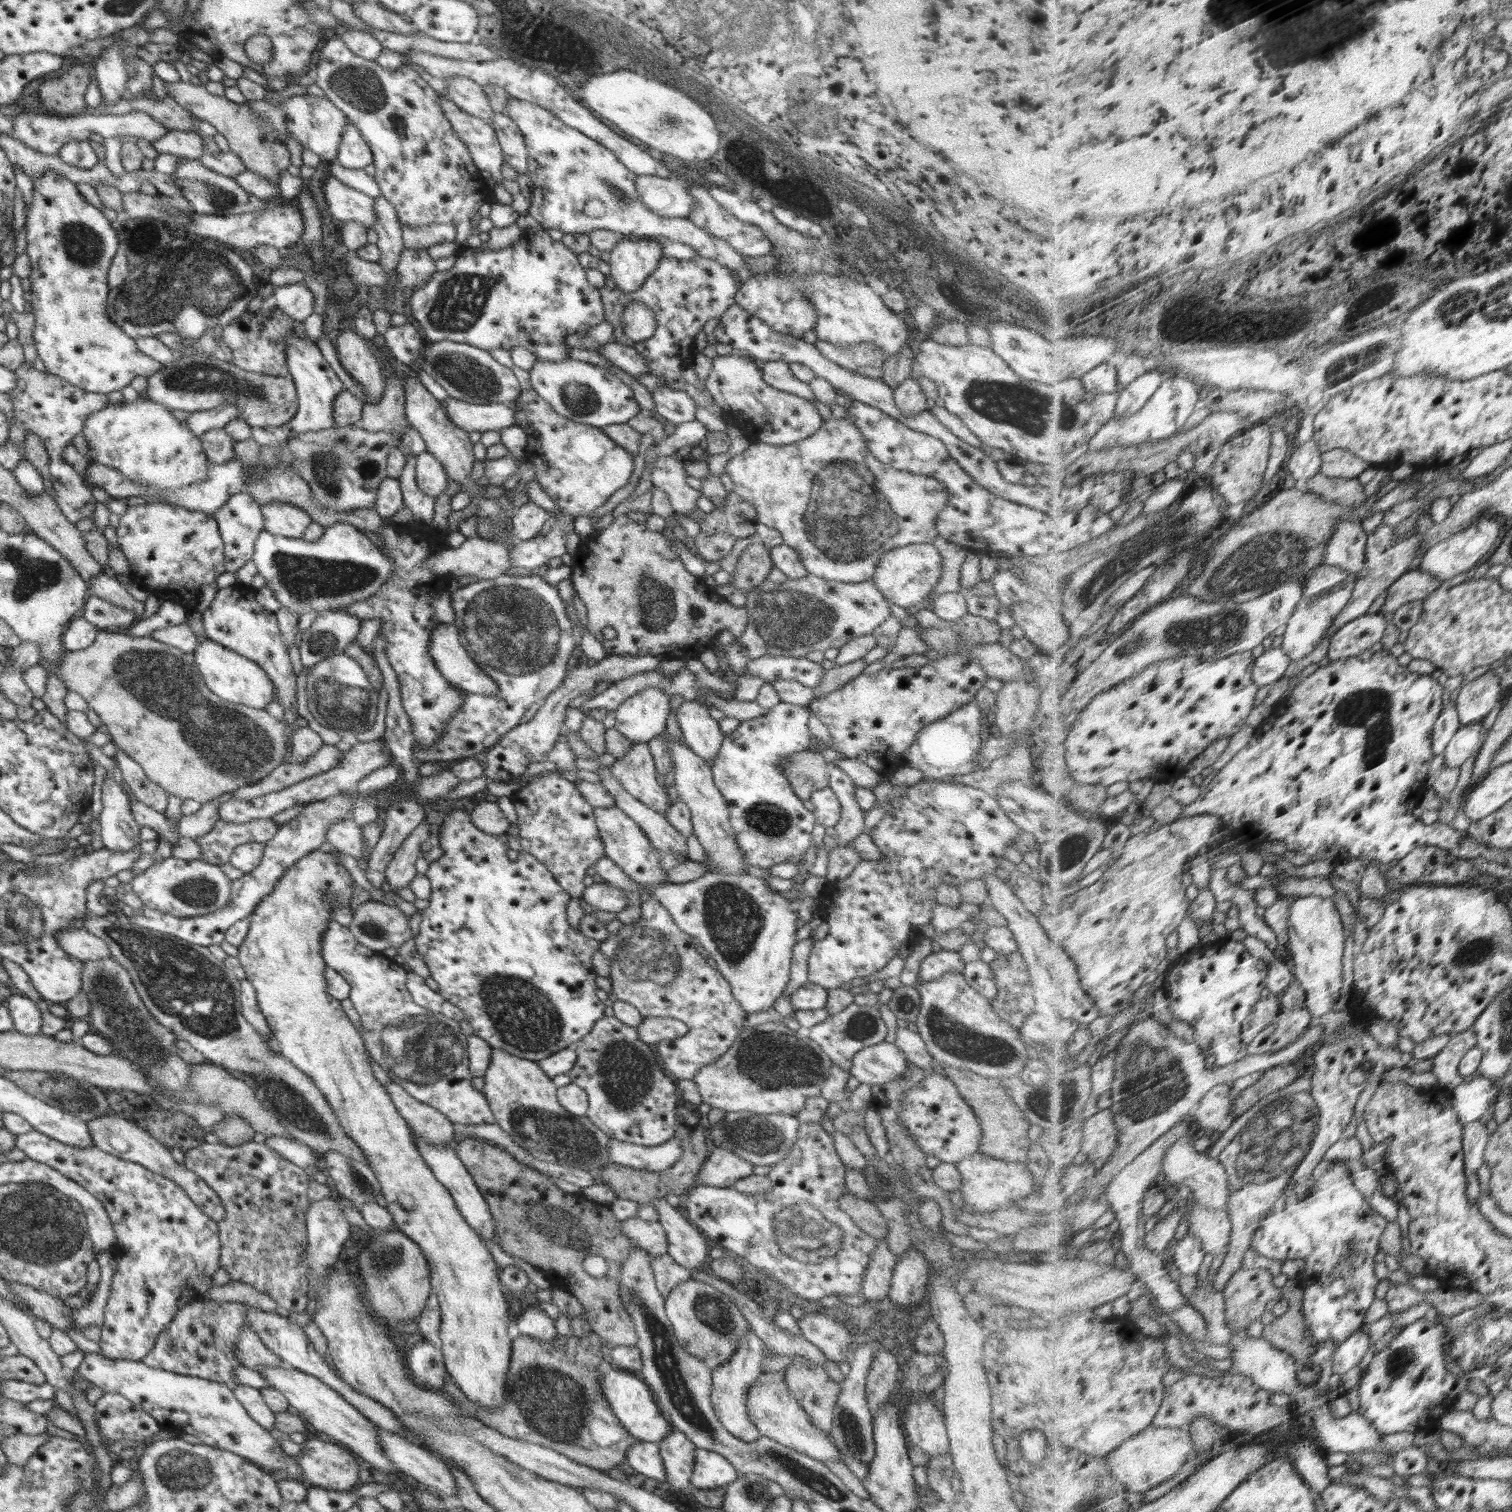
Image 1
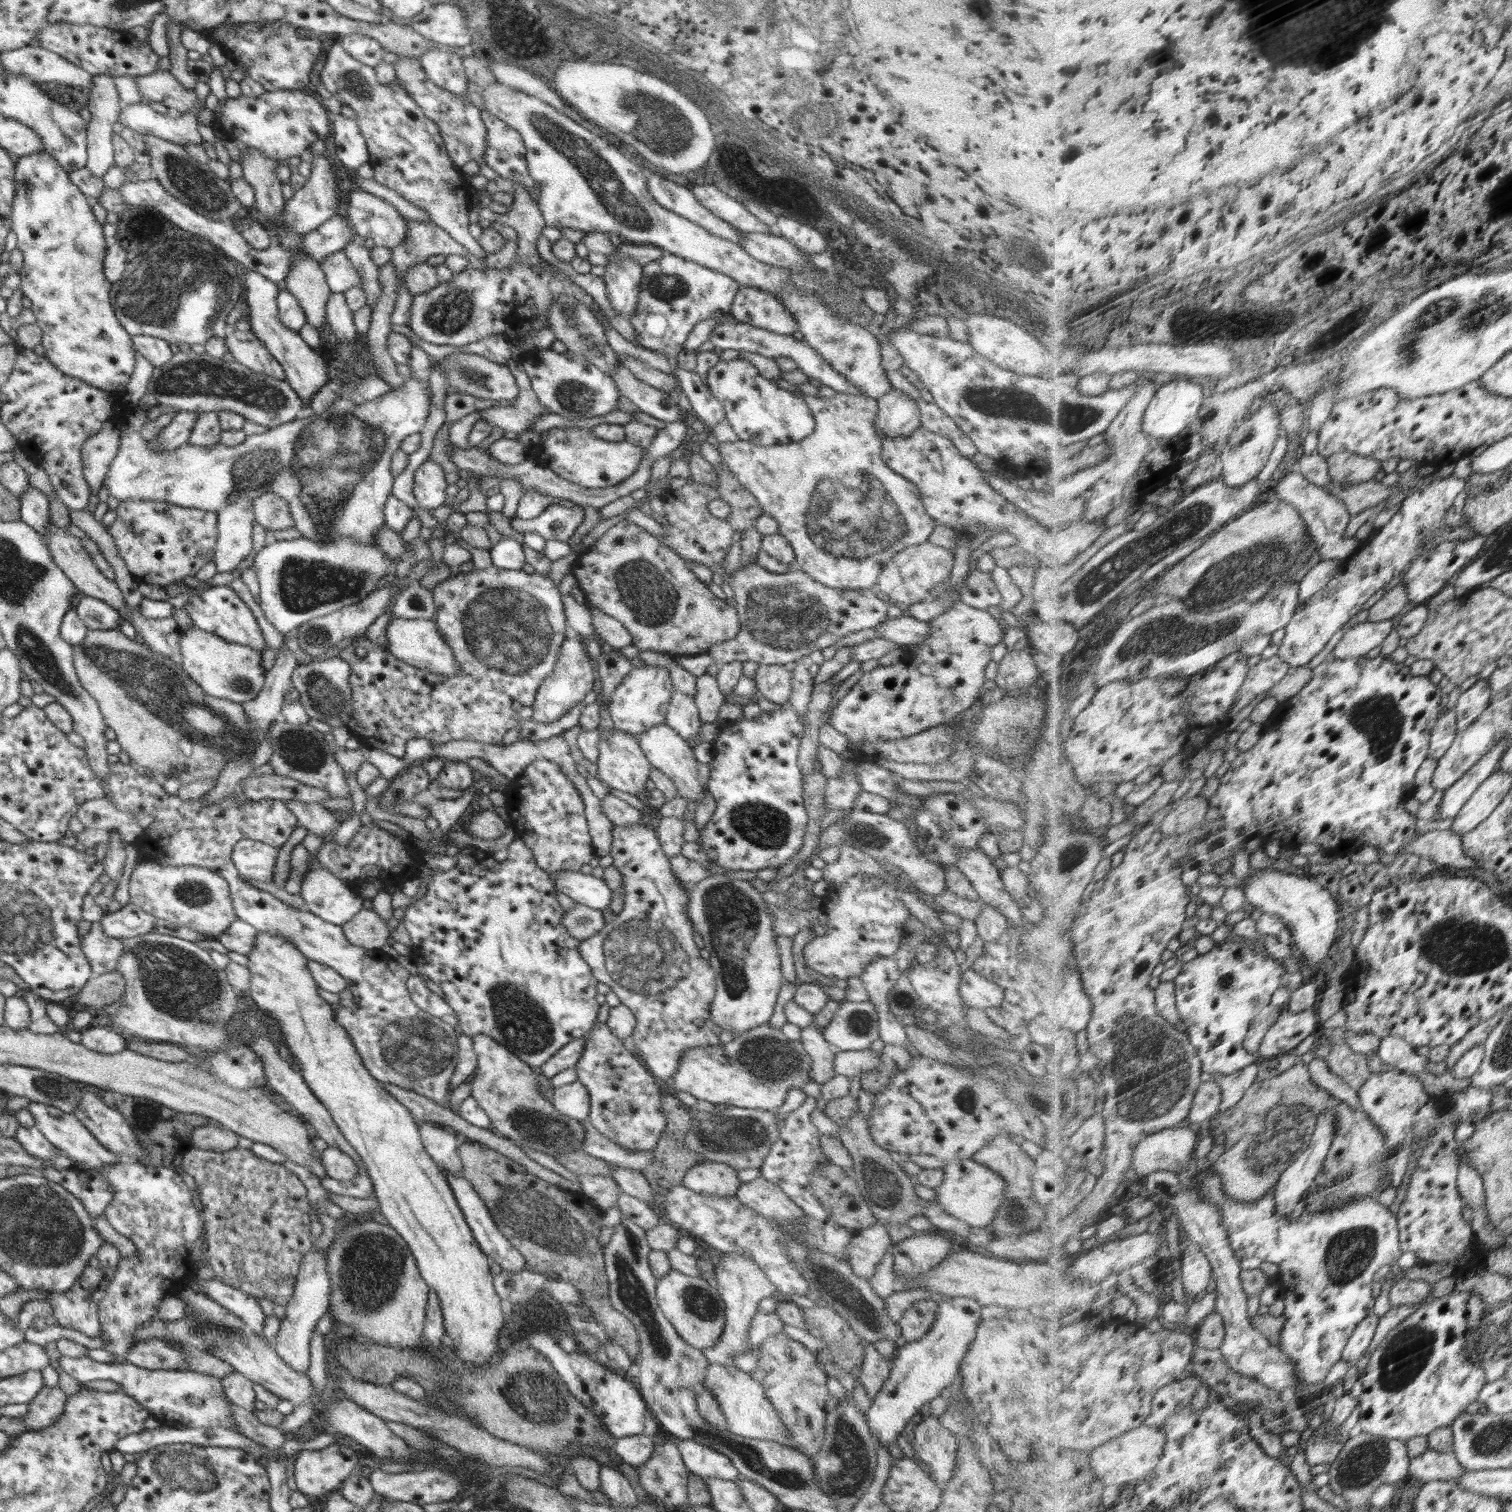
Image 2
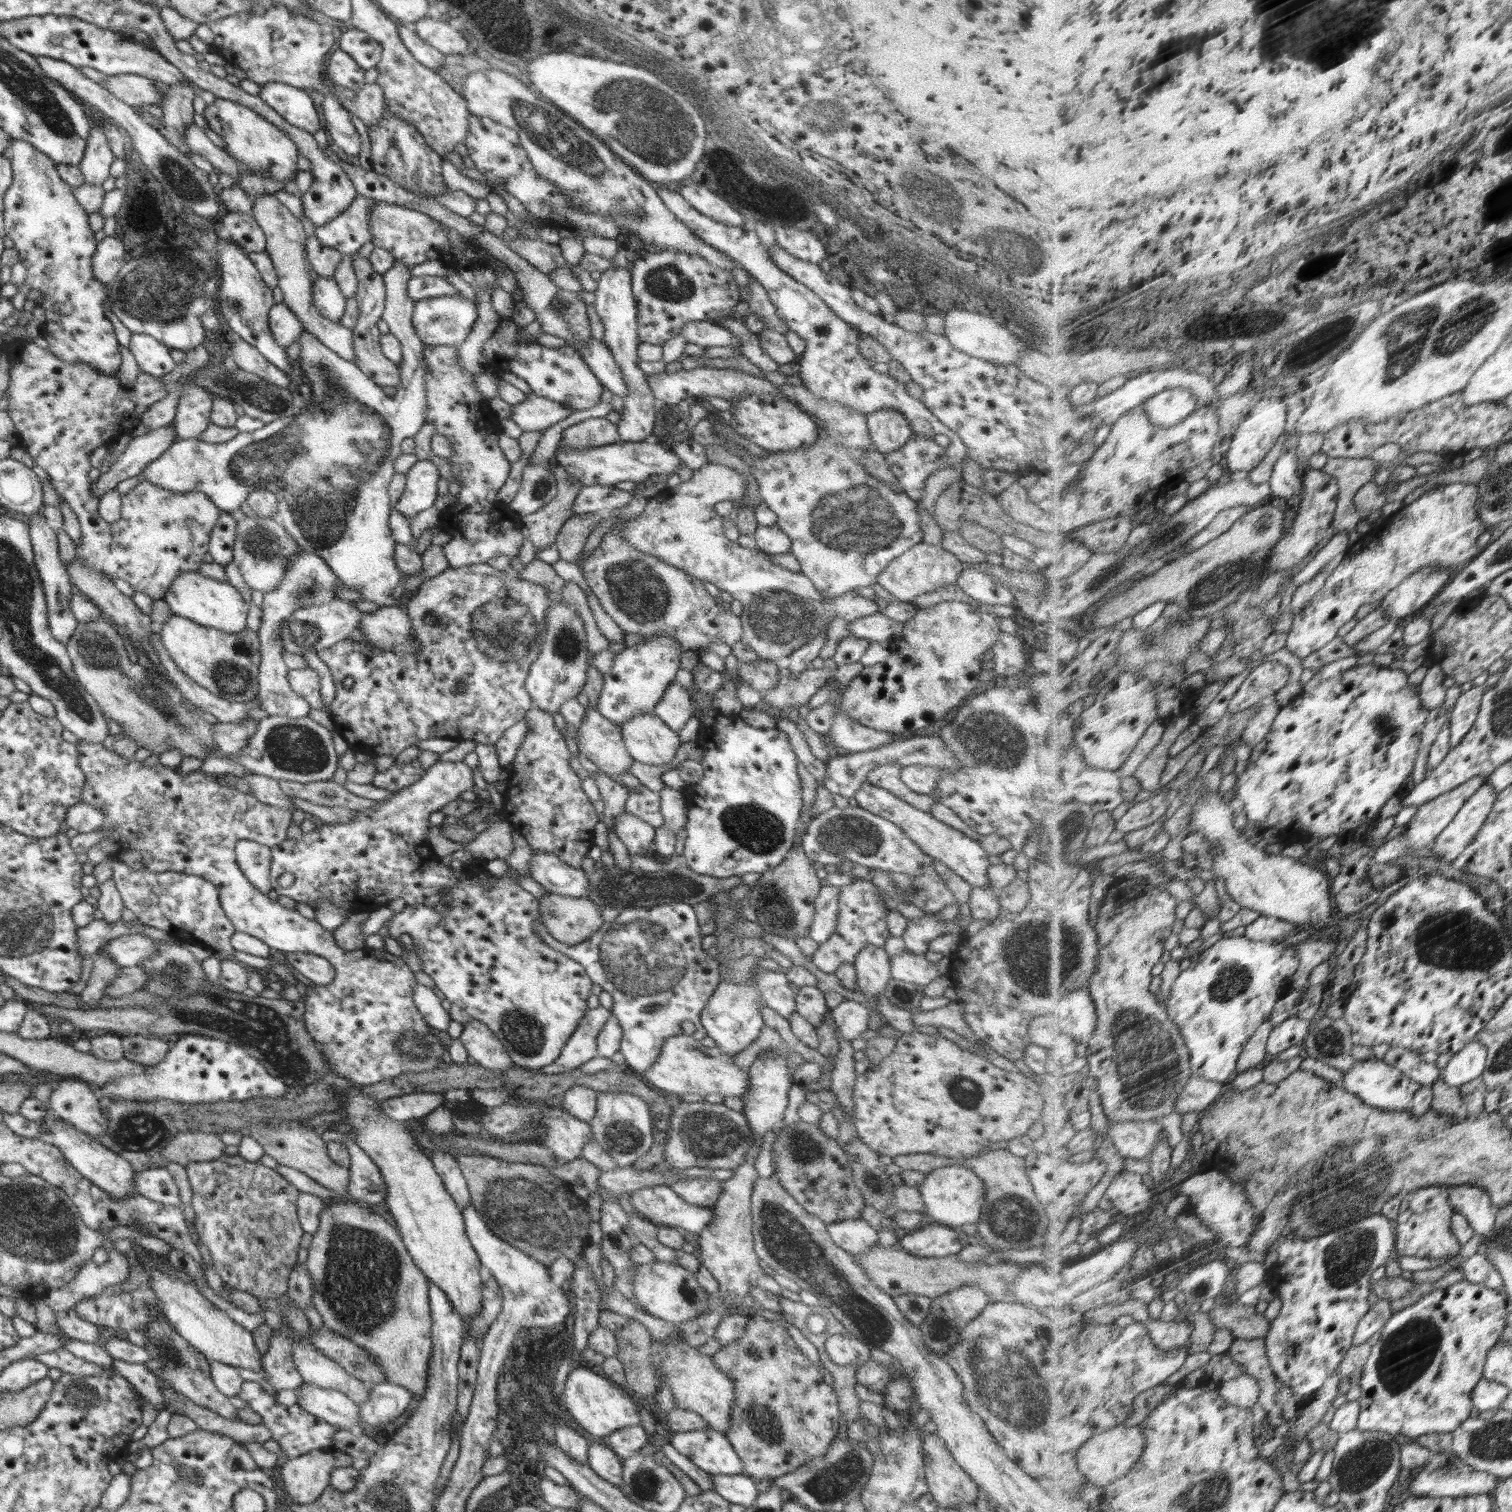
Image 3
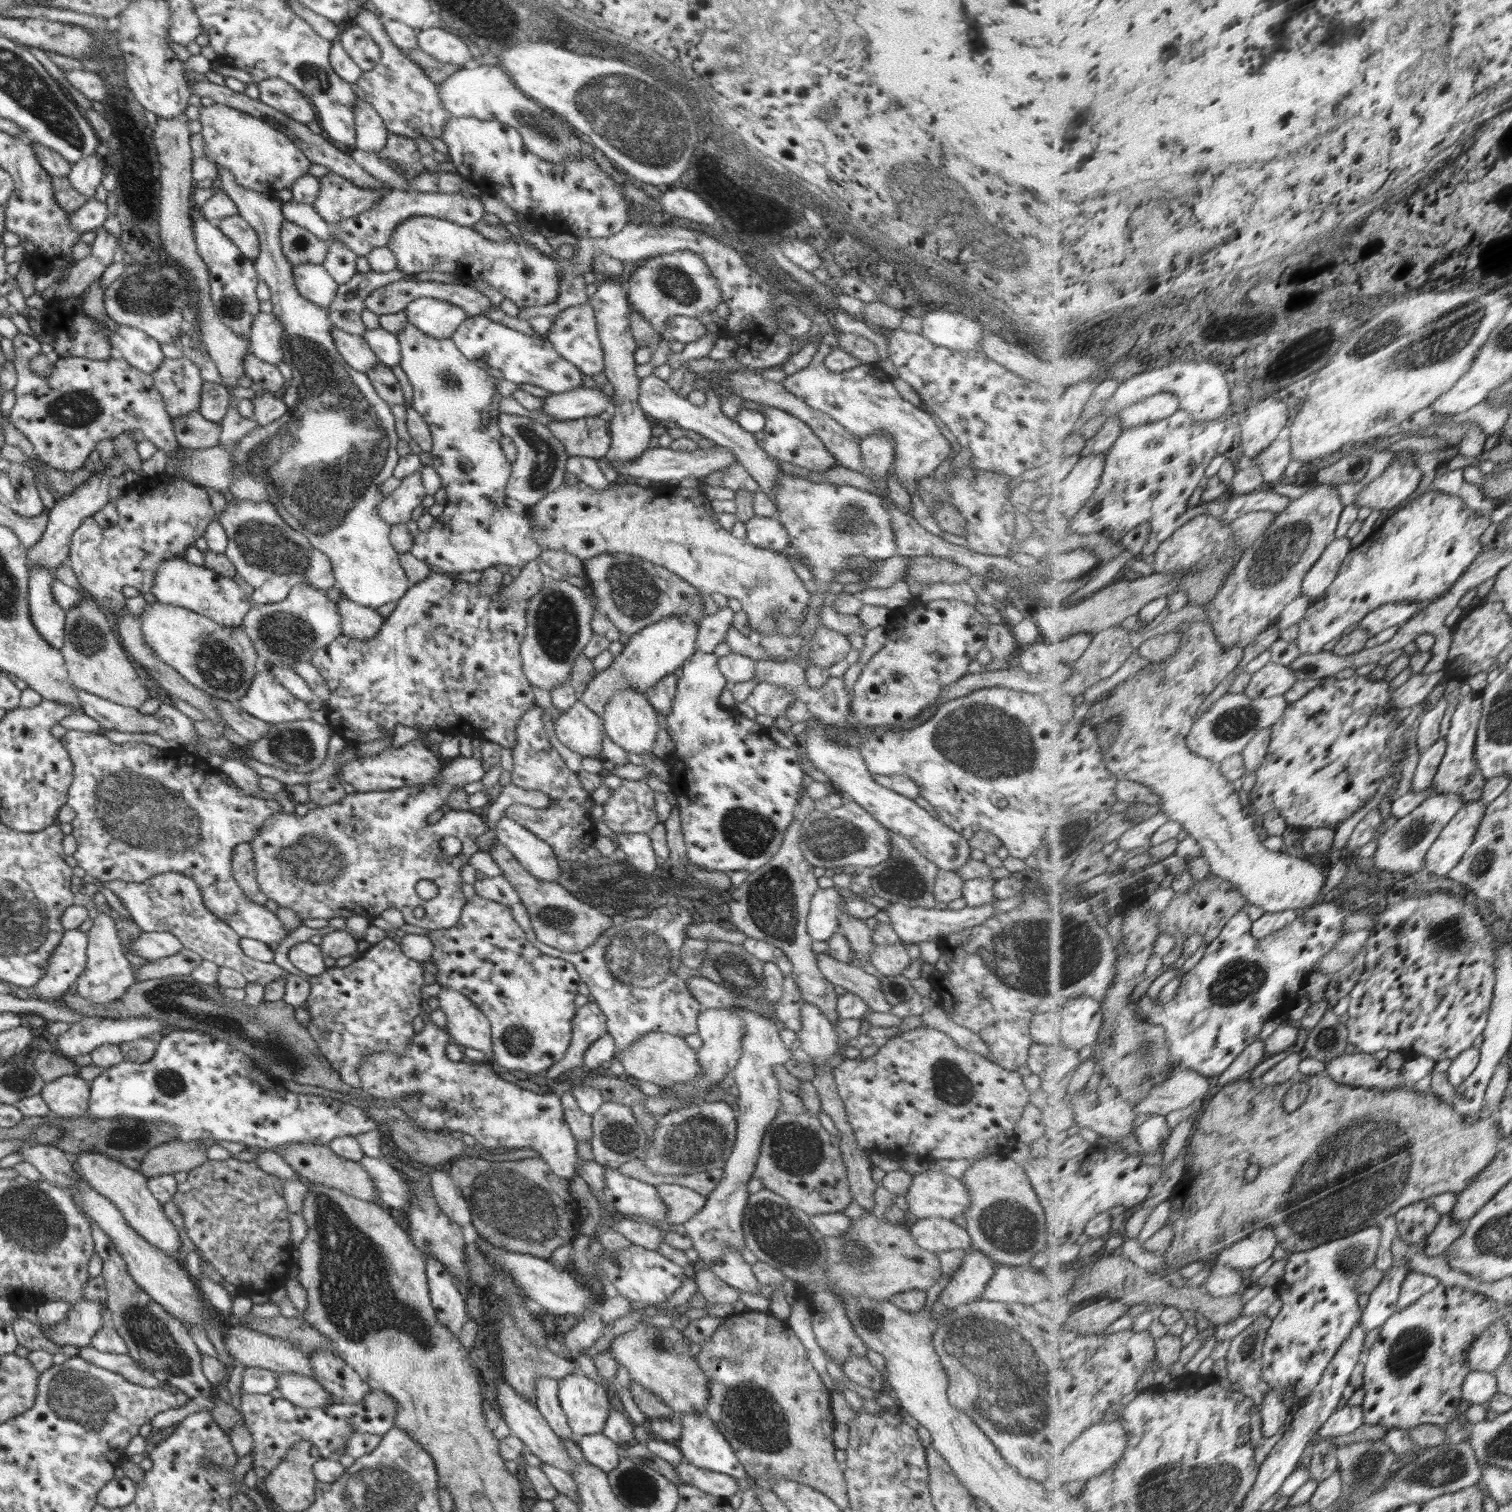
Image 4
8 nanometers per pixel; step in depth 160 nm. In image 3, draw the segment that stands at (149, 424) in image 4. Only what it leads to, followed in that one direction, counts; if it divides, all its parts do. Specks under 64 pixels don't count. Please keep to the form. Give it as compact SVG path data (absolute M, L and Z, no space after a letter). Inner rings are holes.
M16 340L4 350L9 352L11 364L10 382L5 390L8 415L22 439L21 446L32 457L33 462L46 471L56 492L68 502L78 518L81 542L78 546L75 545L76 556L111 581L114 576L125 580L136 593L147 594L154 600L164 598L179 574L199 570L208 553L211 530L221 510L204 493L172 492L143 481L123 494L122 517L110 524L100 516L99 498L91 493L88 482L92 452L121 436L131 435L142 414L154 402L167 395L164 383L159 377L140 371L136 383L132 387L126 387L115 377L116 374L104 374L83 362L64 362L32 340Z

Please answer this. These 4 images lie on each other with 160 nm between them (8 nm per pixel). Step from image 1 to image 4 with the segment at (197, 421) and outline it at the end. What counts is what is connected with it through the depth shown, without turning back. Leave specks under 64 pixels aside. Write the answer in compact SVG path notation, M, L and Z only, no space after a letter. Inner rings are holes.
M120 460L114 462L114 466L110 466L102 476L98 478L90 478L84 484L80 484L69 495L56 501L54 507L48 510L48 522L43 538L35 545L35 547L27 548L26 556L29 570L32 567L46 567L53 575L58 568L69 562L69 547L75 530L80 526L84 518L92 517L109 501L108 488L110 487L110 479L112 477L124 477L124 473L129 467Z

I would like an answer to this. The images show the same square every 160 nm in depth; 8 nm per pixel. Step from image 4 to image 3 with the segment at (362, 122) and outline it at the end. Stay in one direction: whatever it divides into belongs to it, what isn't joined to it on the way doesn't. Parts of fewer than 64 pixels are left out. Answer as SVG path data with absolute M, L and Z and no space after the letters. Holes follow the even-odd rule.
M377 83L374 84L365 84L363 88L356 90L354 100L342 100L342 94L340 94L340 103L342 107L344 107L347 111L353 112L364 122L367 126L368 130L372 127L375 127L375 124L382 118L386 107L384 106L384 92L382 92L382 88L378 86Z

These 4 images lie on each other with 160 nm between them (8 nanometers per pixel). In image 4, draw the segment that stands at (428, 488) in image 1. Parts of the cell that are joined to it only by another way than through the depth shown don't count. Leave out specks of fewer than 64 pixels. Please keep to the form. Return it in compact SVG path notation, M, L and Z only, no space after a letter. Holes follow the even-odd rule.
M419 469L402 479L392 494L382 497L377 511L390 526L406 524L412 516L412 510L422 504L425 495L426 491L420 482Z

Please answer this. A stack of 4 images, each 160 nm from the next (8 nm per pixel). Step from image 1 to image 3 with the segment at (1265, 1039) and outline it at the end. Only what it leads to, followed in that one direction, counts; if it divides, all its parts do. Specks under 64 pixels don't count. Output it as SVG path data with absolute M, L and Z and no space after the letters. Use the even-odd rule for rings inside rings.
M1297 1014L1280 1024L1272 1032L1267 1051L1270 1054L1282 1054L1292 1046L1303 1046L1306 1038L1310 1035L1310 1020L1304 1020Z

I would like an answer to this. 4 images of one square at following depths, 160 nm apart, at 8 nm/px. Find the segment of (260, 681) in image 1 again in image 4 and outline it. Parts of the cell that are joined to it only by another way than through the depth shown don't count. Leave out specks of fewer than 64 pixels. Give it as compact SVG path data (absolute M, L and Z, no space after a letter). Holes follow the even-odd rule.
M158 601L147 604L139 617L141 618L141 629L145 641L155 650L162 662L172 666L179 676L187 682L220 700L235 703L238 703L247 693L256 676L256 668L259 664L252 641L240 627L222 626L220 623L214 622L202 614L196 614L187 608L162 604Z

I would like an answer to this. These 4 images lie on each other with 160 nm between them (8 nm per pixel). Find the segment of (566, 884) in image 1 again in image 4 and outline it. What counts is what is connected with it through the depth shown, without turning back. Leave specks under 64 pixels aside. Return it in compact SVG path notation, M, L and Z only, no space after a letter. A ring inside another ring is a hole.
M534 706L520 717L515 732L515 745L511 746L514 764L511 783L524 790L541 790L550 798L550 804L546 808L512 805L505 810L505 815L551 846L558 861L577 860L578 854L587 851L599 838L591 815L594 802L591 794L582 787L578 772L568 769L558 751L548 741L542 723L542 711L541 707Z

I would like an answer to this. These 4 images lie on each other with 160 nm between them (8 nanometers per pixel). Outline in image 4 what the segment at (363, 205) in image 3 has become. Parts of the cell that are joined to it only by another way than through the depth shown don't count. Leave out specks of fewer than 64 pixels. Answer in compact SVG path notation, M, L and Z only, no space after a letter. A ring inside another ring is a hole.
M396 189L388 190L375 205L365 211L331 224L331 241L340 241L358 257L365 257L372 249L386 247L390 238L392 238L392 234L394 234L394 227L407 218L429 216L449 220L460 226L471 227L482 220L484 213L485 210L480 196L469 198L469 194L462 196L461 193L442 194L416 190L408 192Z

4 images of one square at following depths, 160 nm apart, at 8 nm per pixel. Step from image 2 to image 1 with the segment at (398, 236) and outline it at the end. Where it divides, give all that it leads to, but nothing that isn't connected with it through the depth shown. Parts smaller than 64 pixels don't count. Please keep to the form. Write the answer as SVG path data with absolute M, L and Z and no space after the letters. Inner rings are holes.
M327 176L323 192L333 218L341 222L356 221L362 223L367 229L374 228L374 199L370 196L346 186L332 176Z

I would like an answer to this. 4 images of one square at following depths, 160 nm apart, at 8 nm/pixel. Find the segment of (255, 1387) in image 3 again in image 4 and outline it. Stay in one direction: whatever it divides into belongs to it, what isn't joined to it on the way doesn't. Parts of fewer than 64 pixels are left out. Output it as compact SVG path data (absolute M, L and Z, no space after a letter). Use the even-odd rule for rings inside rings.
M371 1390L368 1396L357 1404L328 1404L322 1408L298 1407L284 1400L283 1398L272 1398L270 1394L244 1394L240 1398L240 1414L243 1416L243 1424L248 1428L250 1436L252 1436L252 1450L249 1452L254 1456L253 1466L250 1471L257 1474L262 1482L273 1468L276 1468L286 1453L292 1449L294 1444L305 1441L311 1443L324 1458L338 1457L344 1454L344 1449L348 1446L348 1440L354 1433L368 1433L376 1436L384 1436L394 1426L394 1418L396 1418L396 1402L392 1402L392 1398L388 1394L384 1394L382 1390Z

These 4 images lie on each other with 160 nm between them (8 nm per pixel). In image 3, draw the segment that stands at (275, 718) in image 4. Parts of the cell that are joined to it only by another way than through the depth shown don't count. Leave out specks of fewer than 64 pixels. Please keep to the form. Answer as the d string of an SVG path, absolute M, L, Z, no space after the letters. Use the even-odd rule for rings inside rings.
M300 552L287 562L280 584L270 592L263 594L261 606L261 625L257 630L260 643L260 666L258 673L258 692L254 699L268 716L288 717L291 719L308 716L311 706L297 692L292 691L287 674L289 668L283 659L281 628L289 616L301 606L326 604L335 598L334 590L343 582L330 570L323 558L312 552Z

